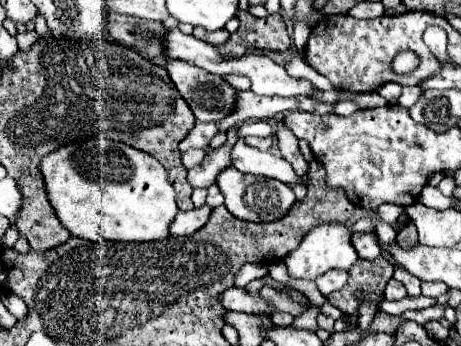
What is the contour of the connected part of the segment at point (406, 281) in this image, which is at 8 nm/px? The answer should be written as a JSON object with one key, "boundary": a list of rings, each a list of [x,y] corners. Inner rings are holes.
{"boundary":[[[400,266],[395,267],[395,273],[393,273],[393,277],[397,279],[397,281],[401,281],[407,290],[407,295],[410,297],[418,297],[421,294],[420,291],[420,280],[417,277],[413,277],[408,271],[405,269],[401,269]]]}

